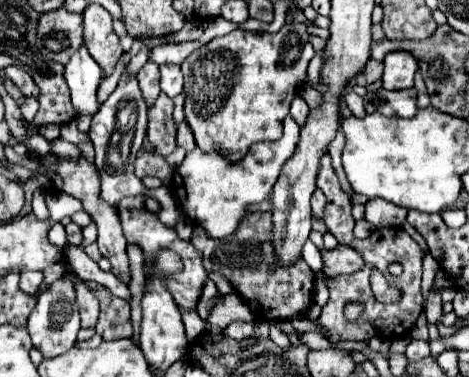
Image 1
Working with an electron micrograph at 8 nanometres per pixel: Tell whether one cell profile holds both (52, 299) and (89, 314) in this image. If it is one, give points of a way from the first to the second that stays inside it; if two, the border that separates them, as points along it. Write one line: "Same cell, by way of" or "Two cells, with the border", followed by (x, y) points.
Two cells, with the border (74, 281), (75, 302), (78, 306), (78, 311), (81, 317), (81, 328)

